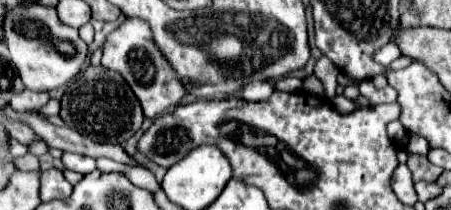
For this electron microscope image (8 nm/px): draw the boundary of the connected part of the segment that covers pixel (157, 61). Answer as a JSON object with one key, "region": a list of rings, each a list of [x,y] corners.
{"region":[[[127,18],[117,30],[107,36],[103,44],[101,64],[109,70],[119,72],[125,78],[125,82],[131,86],[137,100],[141,102],[145,118],[155,118],[163,112],[169,112],[169,108],[177,106],[181,98],[187,96],[187,90],[183,88],[183,84],[179,84],[179,78],[175,76],[175,72],[171,72],[171,66],[155,46],[147,22],[139,18]]]}

